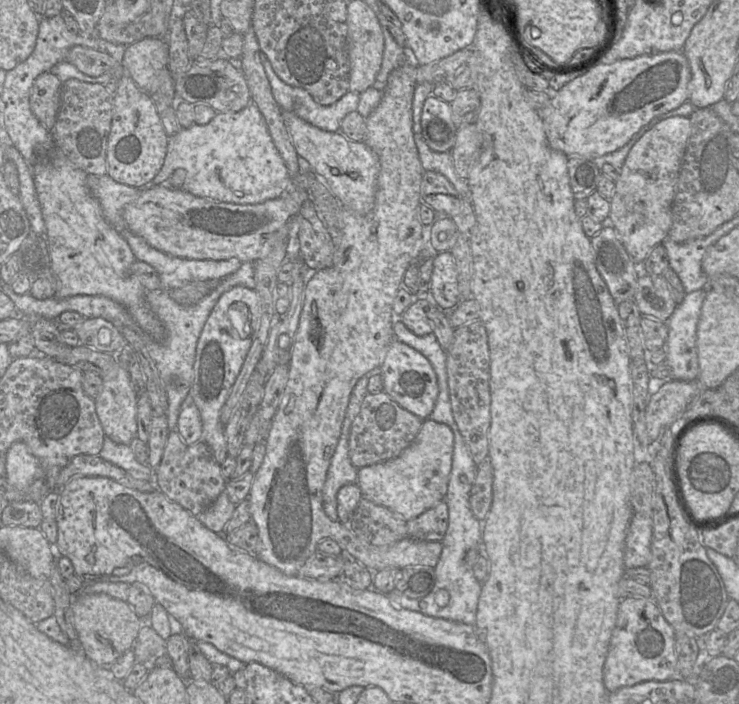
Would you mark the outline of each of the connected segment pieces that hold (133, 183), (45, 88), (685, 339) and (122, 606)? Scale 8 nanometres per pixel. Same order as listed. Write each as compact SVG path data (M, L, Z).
M124 72L113 95L113 115L107 140L107 174L116 182L131 187L151 186L167 153L167 136L150 95L141 90Z
M50 71L41 73L33 82L29 104L32 113L48 130L54 127L60 107L62 82Z
M699 289L685 295L667 320L666 360L671 367L669 378L695 381L699 377L697 325L707 290Z
M104 593L79 594L71 601L71 612L77 645L89 660L101 667L110 668L119 657L133 648L143 624L128 602Z

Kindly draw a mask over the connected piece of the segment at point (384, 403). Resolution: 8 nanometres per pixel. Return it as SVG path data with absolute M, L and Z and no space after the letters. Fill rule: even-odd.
M384 391L367 393L349 432L349 457L356 468L377 464L400 455L415 439L423 419L402 408Z

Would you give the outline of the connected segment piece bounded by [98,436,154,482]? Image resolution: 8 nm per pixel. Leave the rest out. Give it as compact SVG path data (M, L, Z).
M105 436L98 456L115 466L124 469L135 479L154 482L154 471L148 464L140 464L136 461L130 445L115 443Z

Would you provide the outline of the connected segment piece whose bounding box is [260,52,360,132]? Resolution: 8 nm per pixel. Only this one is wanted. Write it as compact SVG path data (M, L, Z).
M265 54L260 60L269 81L273 97L279 107L296 114L306 122L328 132L339 131L344 117L357 110L360 93L348 91L337 102L321 105L303 88L283 82L273 70Z

